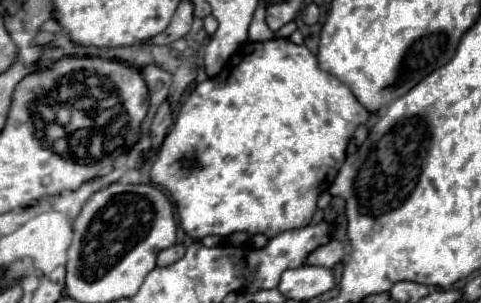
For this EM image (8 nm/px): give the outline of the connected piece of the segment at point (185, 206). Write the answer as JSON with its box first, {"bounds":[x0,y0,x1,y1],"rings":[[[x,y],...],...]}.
{"bounds":[151,39,369,239],"rings":[[[269,39],[263,43],[245,41],[245,45],[241,45],[237,49],[237,53],[227,61],[227,65],[223,67],[223,71],[217,77],[199,83],[197,89],[189,95],[187,103],[179,111],[179,117],[177,117],[173,129],[167,133],[167,137],[159,149],[157,161],[153,163],[153,169],[151,169],[151,181],[155,185],[163,185],[173,195],[179,217],[181,217],[181,227],[193,239],[203,239],[205,235],[227,237],[235,231],[247,231],[251,235],[263,233],[265,237],[273,237],[287,229],[307,227],[317,211],[317,197],[319,197],[319,195],[311,195],[311,187],[313,187],[313,191],[327,191],[333,185],[333,181],[345,161],[347,143],[349,143],[351,135],[355,133],[355,129],[359,125],[367,123],[367,117],[369,117],[367,109],[357,101],[357,97],[353,97],[353,91],[345,83],[341,83],[337,77],[333,77],[331,73],[325,73],[319,67],[317,57],[305,45],[295,45],[289,39]]]}

